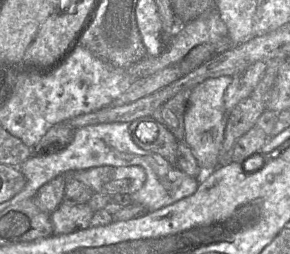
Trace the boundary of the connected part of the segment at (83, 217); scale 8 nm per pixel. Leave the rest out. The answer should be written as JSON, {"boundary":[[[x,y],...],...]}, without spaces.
{"boundary":[[[64,200],[51,214],[53,234],[63,235],[91,227],[93,211],[88,203],[76,204]]]}

